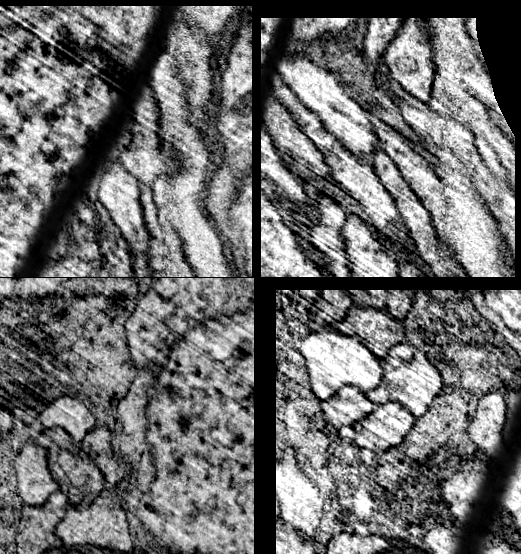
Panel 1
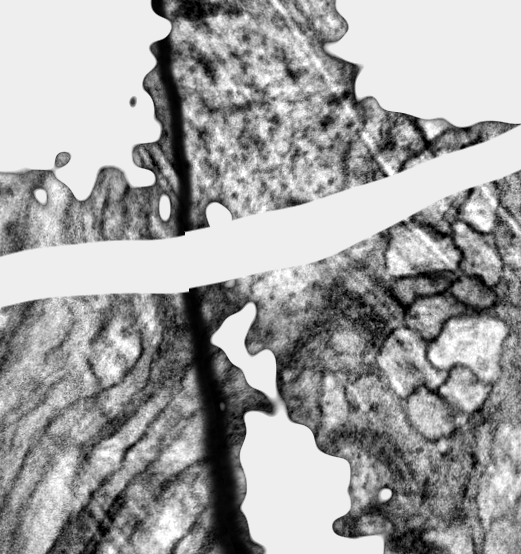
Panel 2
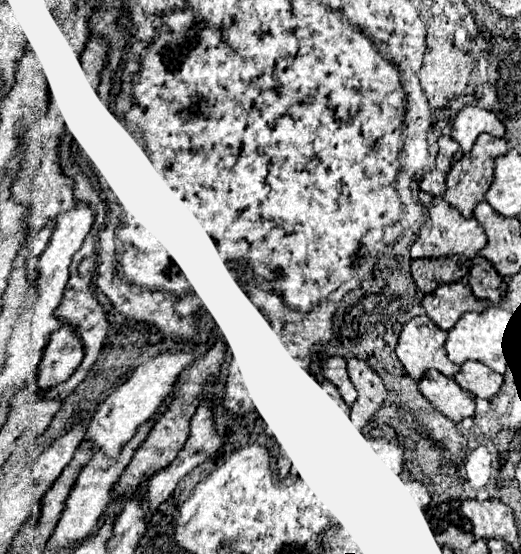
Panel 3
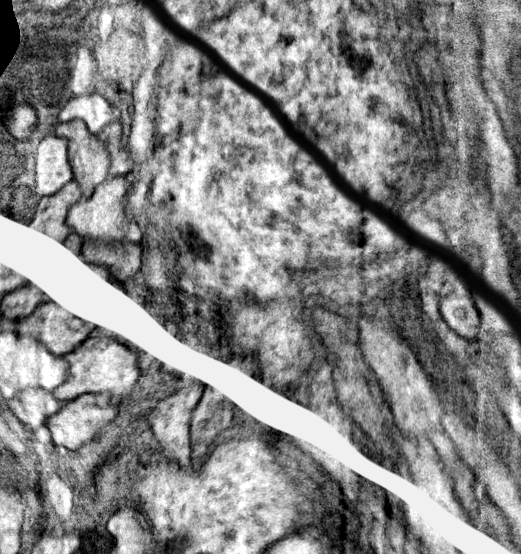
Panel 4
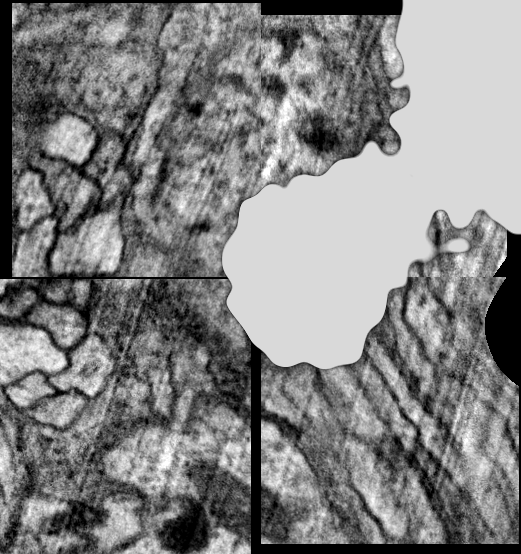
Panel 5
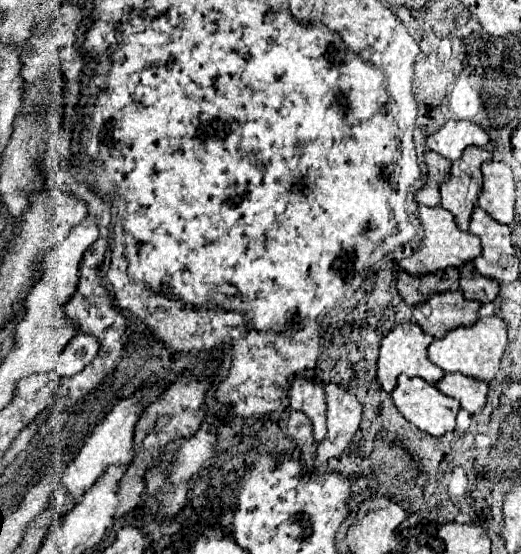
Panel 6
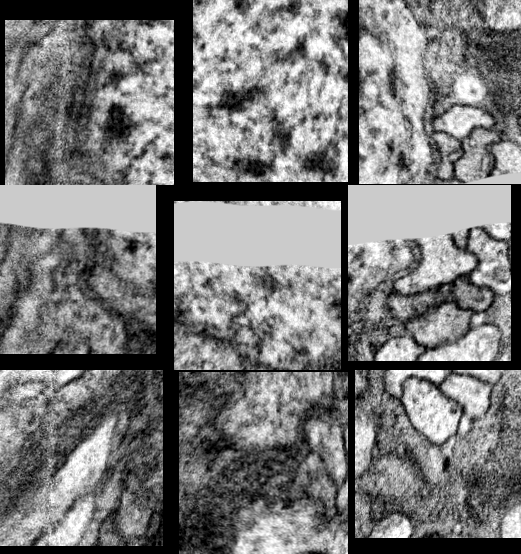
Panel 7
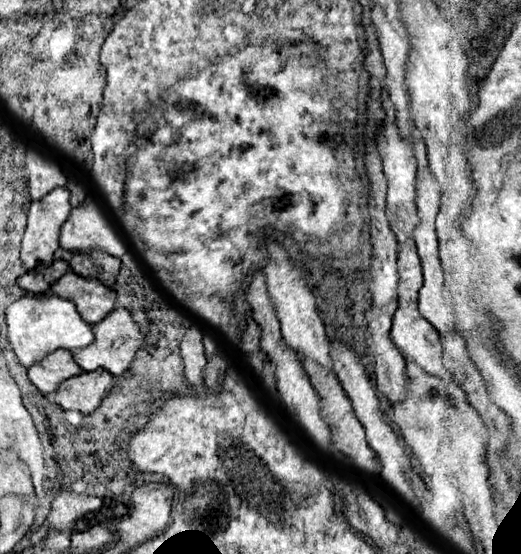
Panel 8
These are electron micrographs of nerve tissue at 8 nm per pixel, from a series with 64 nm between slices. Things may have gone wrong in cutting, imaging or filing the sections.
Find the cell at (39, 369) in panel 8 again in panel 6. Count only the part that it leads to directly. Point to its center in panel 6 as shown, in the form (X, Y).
(471, 393)

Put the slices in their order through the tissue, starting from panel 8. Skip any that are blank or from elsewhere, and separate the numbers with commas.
8, 5, 2, 1, 3, 4, 6, 7

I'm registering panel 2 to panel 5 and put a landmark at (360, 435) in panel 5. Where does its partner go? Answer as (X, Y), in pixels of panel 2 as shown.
(197, 458)

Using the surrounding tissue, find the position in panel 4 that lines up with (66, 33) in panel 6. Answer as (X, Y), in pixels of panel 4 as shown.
(444, 33)

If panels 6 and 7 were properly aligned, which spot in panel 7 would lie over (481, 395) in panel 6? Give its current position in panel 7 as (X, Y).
(485, 396)

